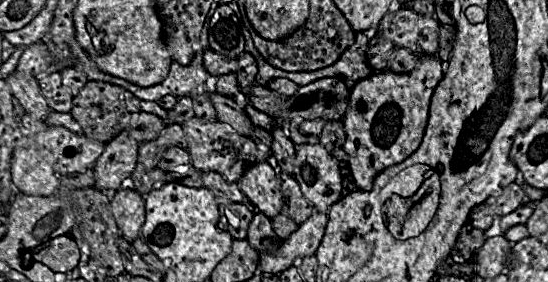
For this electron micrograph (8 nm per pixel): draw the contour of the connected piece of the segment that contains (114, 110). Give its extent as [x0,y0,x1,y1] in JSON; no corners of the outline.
[70,80,140,144]

